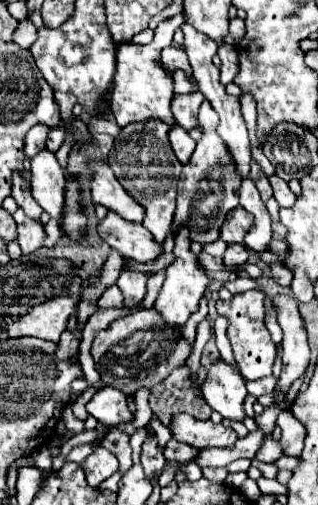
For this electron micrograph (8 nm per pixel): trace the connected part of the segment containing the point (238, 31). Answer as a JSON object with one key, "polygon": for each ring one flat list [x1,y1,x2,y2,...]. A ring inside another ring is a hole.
{"polygon":[[239,17,231,19,231,23,229,23,229,35,227,35,227,43,237,45,237,43,243,39,243,35,245,35,245,21,243,21,243,19,239,19]]}

